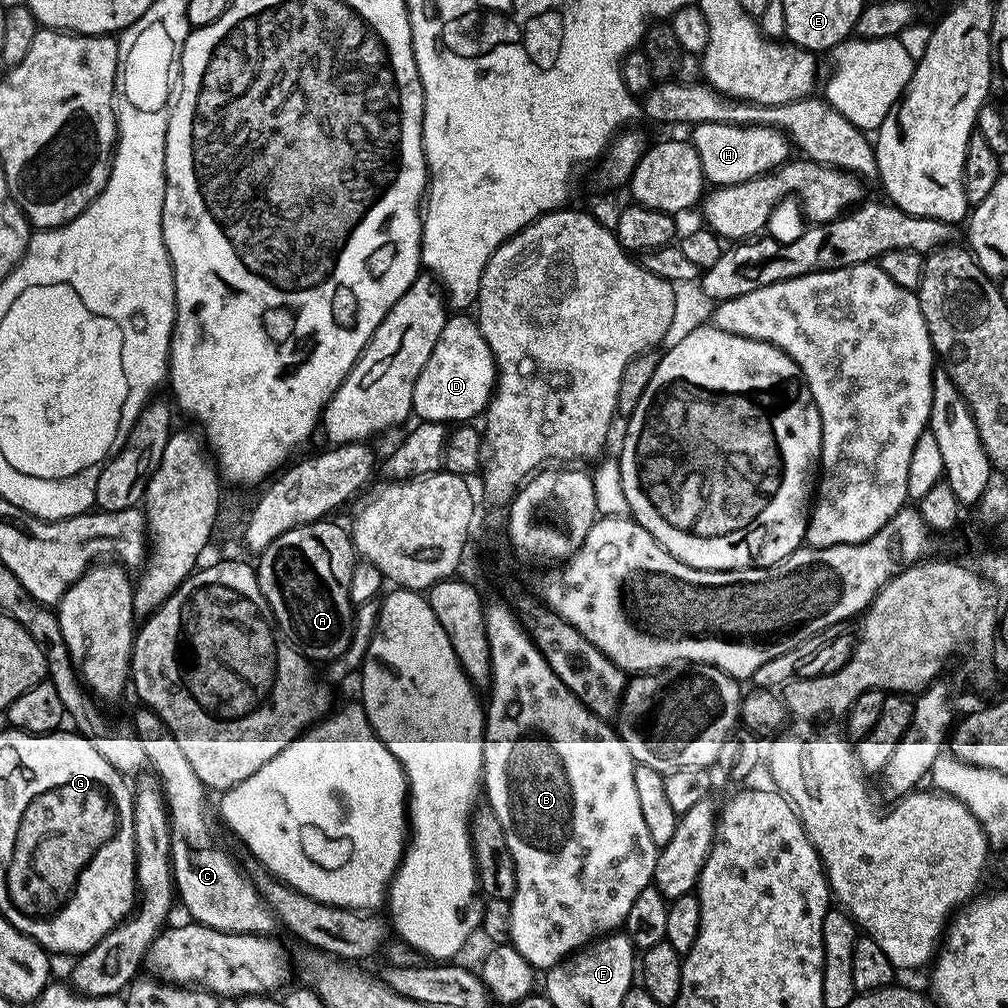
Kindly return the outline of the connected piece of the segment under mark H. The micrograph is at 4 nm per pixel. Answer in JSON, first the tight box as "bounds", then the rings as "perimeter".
{"bounds":[690,122,790,186],"perimeter":[[[706,122],[695,125],[691,132],[690,143],[702,164],[704,179],[712,186],[744,183],[779,168],[790,156],[789,137],[770,126]]]}

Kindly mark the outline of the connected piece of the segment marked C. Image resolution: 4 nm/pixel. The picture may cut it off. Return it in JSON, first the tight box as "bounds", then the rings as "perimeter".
{"bounds":[131,707,278,935],"perimeter":[[[137,707],[132,716],[131,731],[136,733],[142,750],[146,750],[147,767],[159,780],[163,799],[167,805],[168,823],[171,824],[171,866],[175,891],[195,923],[210,926],[230,933],[250,933],[252,935],[271,935],[278,926],[276,916],[259,895],[256,885],[242,869],[232,861],[232,856],[216,841],[216,828],[212,825],[212,812],[208,809],[208,796],[204,783],[194,774],[190,761],[178,746],[178,738],[162,722],[162,718],[152,708]]]}

